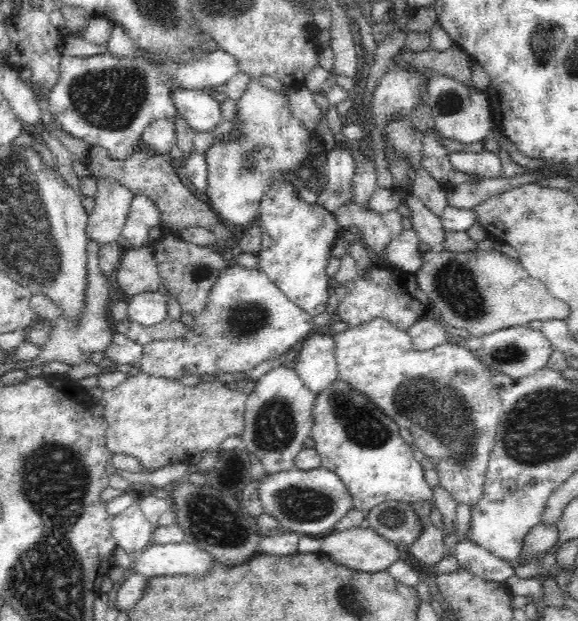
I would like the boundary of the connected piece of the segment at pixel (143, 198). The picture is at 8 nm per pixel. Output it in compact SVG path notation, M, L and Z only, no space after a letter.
M134 195L130 211L122 230L122 244L129 250L143 249L149 245L150 230L160 226L159 210L146 195Z

